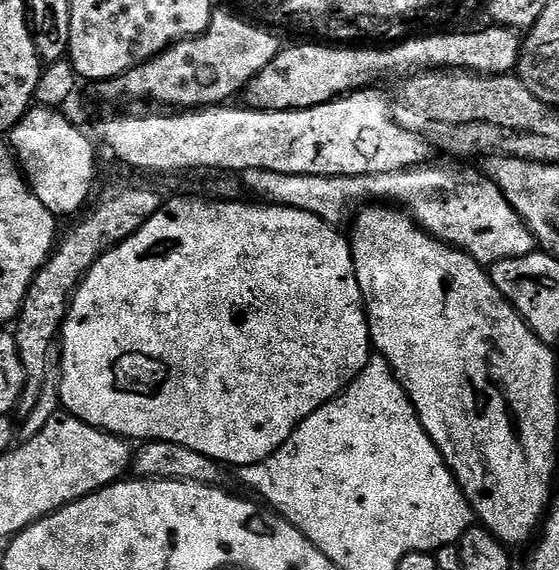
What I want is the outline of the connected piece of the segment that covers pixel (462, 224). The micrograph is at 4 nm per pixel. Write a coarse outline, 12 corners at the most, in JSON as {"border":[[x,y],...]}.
{"border":[[432,166],[381,175],[254,169],[260,197],[325,217],[403,205],[485,265],[538,244],[498,184]]}

